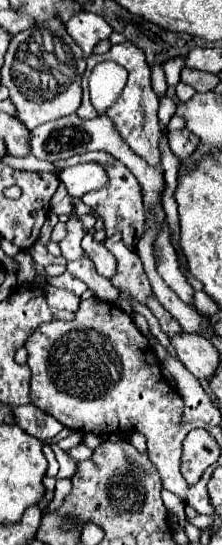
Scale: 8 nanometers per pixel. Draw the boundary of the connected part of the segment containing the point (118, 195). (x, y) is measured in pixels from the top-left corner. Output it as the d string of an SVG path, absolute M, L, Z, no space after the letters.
M91 151L87 155L75 155L71 159L67 159L65 163L55 163L59 169L65 169L69 165L75 163L83 163L83 161L99 161L107 167L107 171L111 173L111 183L103 189L103 191L91 191L87 195L83 195L82 201L89 207L95 207L95 211L105 219L105 227L107 227L107 237L113 231L121 231L123 233L123 243L127 247L131 247L135 251L139 235L143 235L143 223L145 223L145 213L143 213L143 193L141 193L141 183L137 181L137 177L115 157L111 157L109 153L103 151Z

